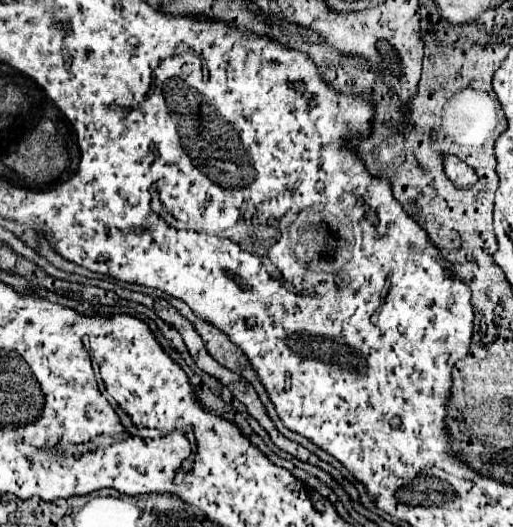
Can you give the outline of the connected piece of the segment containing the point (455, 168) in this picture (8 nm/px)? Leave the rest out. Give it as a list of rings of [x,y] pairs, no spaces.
[[[445,155],[445,157],[443,157],[443,165],[445,165],[447,177],[449,177],[457,187],[471,187],[473,183],[477,183],[475,171],[473,171],[467,163],[463,163],[459,157],[455,157],[455,155]]]

